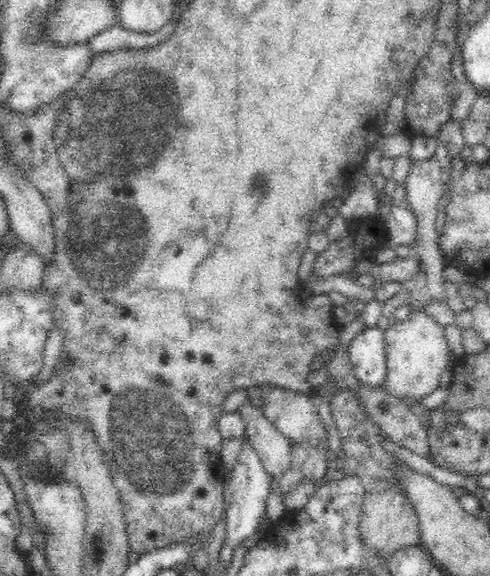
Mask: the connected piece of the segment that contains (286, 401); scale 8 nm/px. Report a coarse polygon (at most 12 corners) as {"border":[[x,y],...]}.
{"border":[[272,383],[264,415],[292,443],[328,445],[312,395]]}

